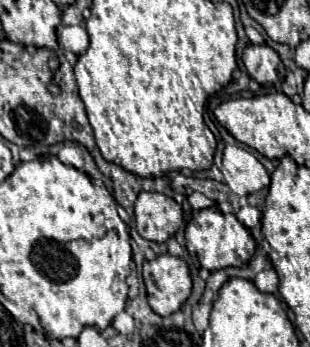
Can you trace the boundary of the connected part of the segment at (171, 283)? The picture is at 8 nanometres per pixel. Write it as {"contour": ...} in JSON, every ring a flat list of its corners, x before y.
{"contour":[[164,253,154,261,146,261,142,277,148,291,148,303,160,317,170,317,176,313,190,297,190,271,188,265,178,257]]}

